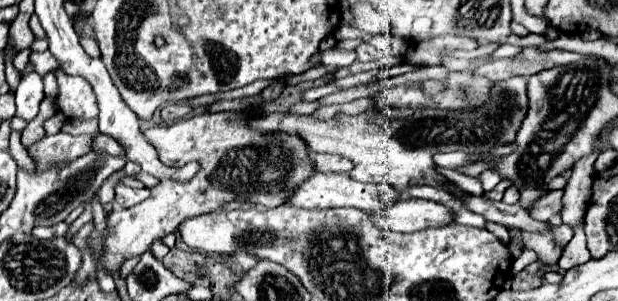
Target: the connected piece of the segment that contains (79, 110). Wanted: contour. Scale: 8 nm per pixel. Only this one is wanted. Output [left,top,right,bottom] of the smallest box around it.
[56,72,96,120]

